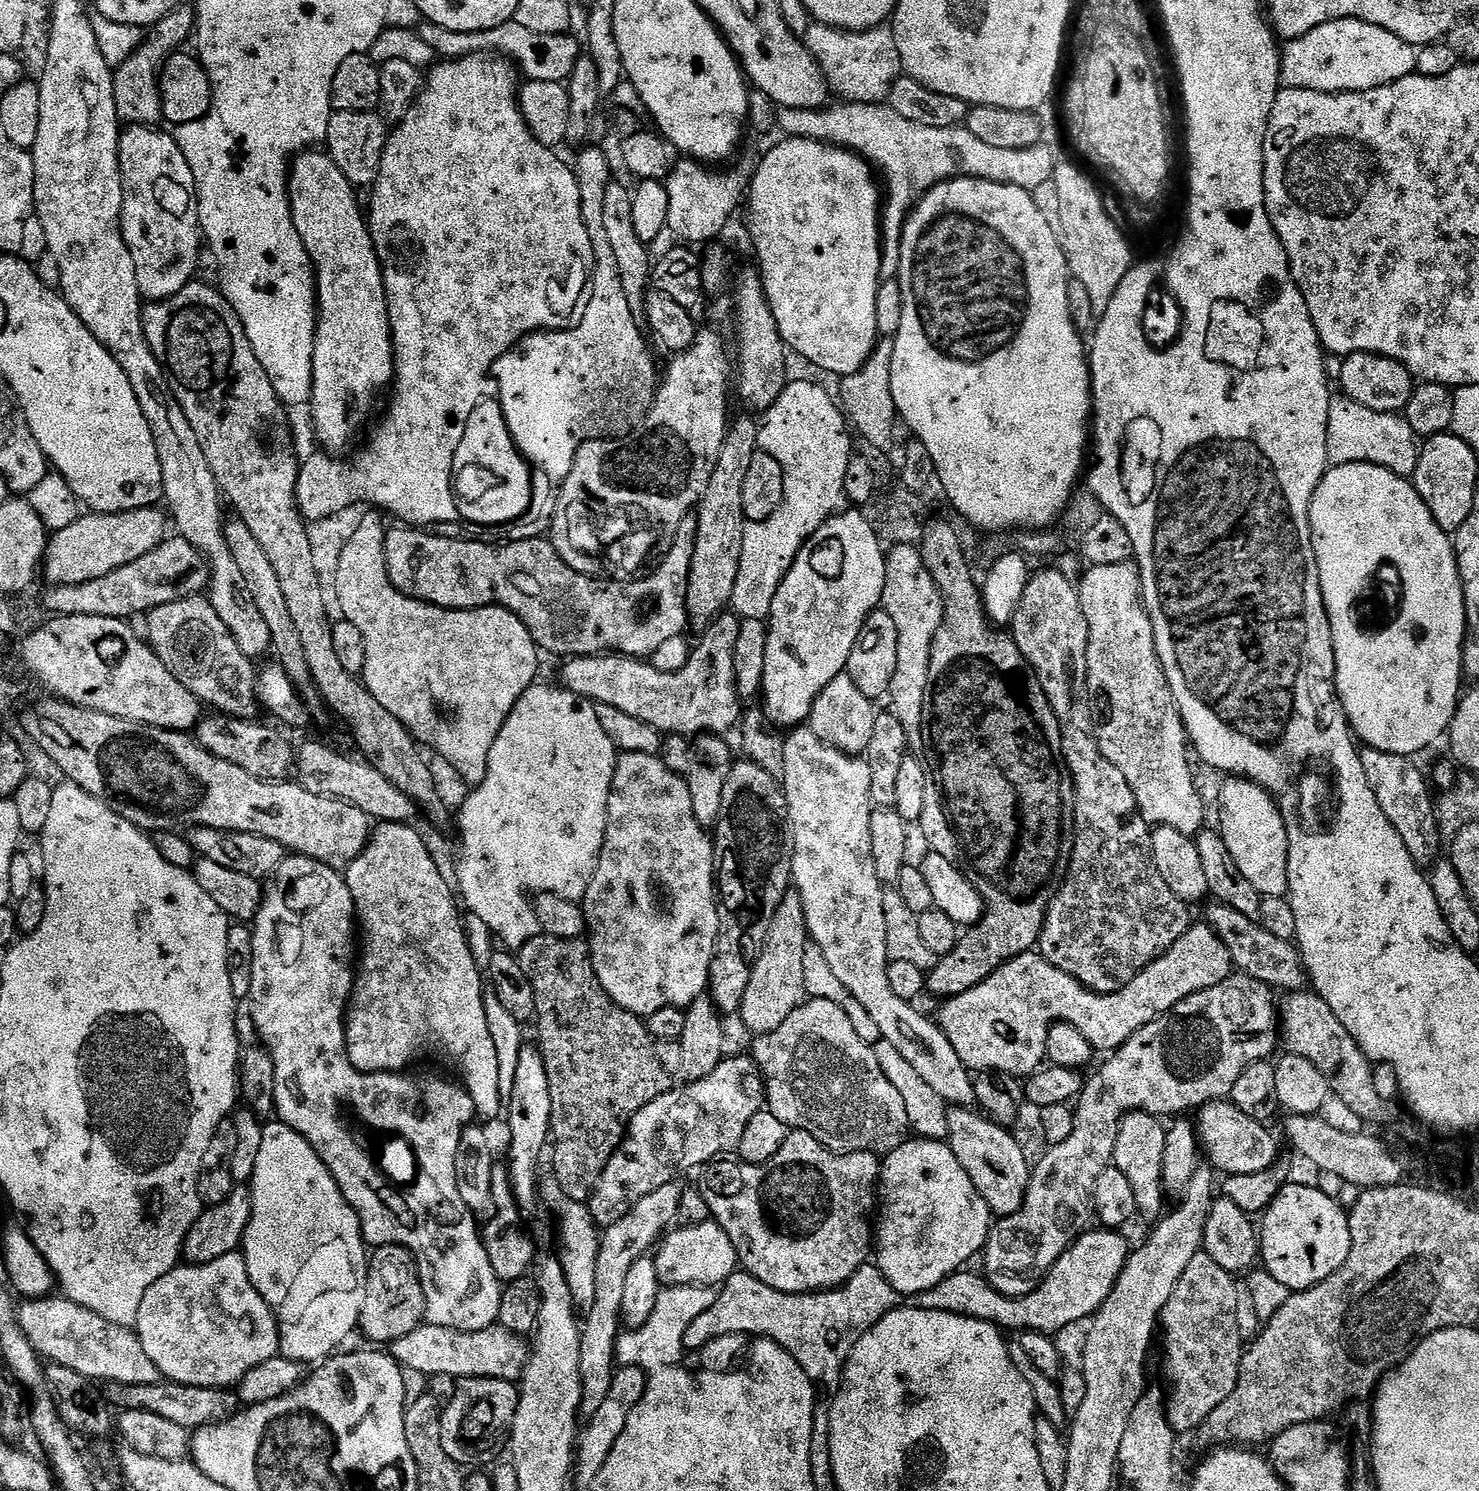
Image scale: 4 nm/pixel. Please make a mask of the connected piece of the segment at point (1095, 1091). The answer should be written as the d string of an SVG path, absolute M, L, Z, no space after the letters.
M1233 974L1227 976L1222 982L1218 982L1218 986L1210 986L1201 992L1190 994L1190 998L1186 998L1182 1002L1178 1002L1178 1006L1174 1006L1164 1016L1158 1017L1154 1022L1150 1022L1146 1026L1142 1026L1142 1030L1138 1030L1138 1034L1134 1034L1128 1039L1121 1048L1117 1048L1115 1052L1107 1057L1108 1060L1092 1077L1088 1076L1086 1083L1080 1091L1080 1095L1074 1104L1073 1111L1073 1129L1070 1138L1061 1145L1054 1145L1047 1149L1045 1156L1040 1161L1035 1161L1034 1167L1031 1169L1028 1177L1028 1187L1023 1189L1022 1199L1019 1201L1015 1210L1009 1211L1008 1215L997 1219L993 1223L992 1230L988 1234L988 1240L984 1244L982 1253L982 1261L984 1260L983 1275L986 1277L990 1286L994 1286L994 1290L998 1290L1007 1296L1025 1296L1035 1290L1040 1285L1044 1275L1054 1266L1054 1262L1058 1262L1058 1258L1062 1258L1062 1254L1069 1246L1084 1235L1089 1227L1088 1223L1093 1223L1094 1205L1094 1186L1098 1182L1098 1174L1102 1174L1112 1164L1112 1155L1114 1154L1114 1146L1118 1138L1118 1130L1120 1129L1120 1121L1130 1112L1145 1112L1157 1118L1176 1118L1181 1114L1188 1114L1188 1111L1199 1110L1203 1104L1208 1104L1212 1100L1223 1100L1231 1097L1234 1090L1234 1082L1238 1082L1238 1078L1242 1078L1242 1074L1250 1067L1251 1064L1257 1064L1259 1060L1268 1060L1271 1052L1275 1050L1276 1044L1278 1048L1278 1000L1275 1000L1273 989L1256 981L1250 976L1243 974Z

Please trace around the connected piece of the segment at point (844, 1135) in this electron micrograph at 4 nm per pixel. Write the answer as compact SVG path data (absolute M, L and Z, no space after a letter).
M812 998L812 1001L810 1000L801 1003L799 1008L792 1011L790 1018L786 1018L786 1022L782 1022L782 1026L778 1026L778 1030L765 1032L753 1039L756 1041L752 1044L750 1055L755 1060L756 1065L760 1067L761 1074L764 1075L767 1111L772 1112L774 1118L778 1118L778 1122L785 1124L789 1130L809 1132L814 1138L818 1138L818 1142L822 1142L822 1146L826 1146L832 1152L874 1152L877 1154L887 1154L894 1151L898 1146L902 1146L904 1141L909 1139L910 1136L906 1102L902 1102L902 1094L898 1094L897 1088L890 1083L890 1078L886 1078L886 1074L882 1074L882 1066L878 1066L875 1047L862 1042L862 1038L858 1038L858 1030L854 1030L843 1003L836 1001L835 1004L832 1001L835 999L832 998Z

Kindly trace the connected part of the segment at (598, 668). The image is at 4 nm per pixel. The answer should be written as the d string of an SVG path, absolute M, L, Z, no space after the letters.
M730 612L721 613L712 621L711 624L703 631L703 636L700 644L696 644L692 650L692 656L686 662L686 666L682 666L682 670L678 670L674 674L662 674L662 670L654 670L651 663L645 662L640 658L633 658L630 656L621 656L619 654L601 654L599 656L577 656L569 659L568 664L564 668L564 680L562 680L563 687L568 691L578 694L579 696L585 696L588 700L595 702L596 704L605 704L606 706L614 706L616 710L622 710L622 714L630 714L630 718L638 718L642 722L646 722L650 726L654 726L662 734L672 733L674 735L682 735L687 738L695 738L701 734L720 734L725 730L724 724L728 728L737 727L738 720L732 716L728 716L724 720L724 712L736 712L739 713L742 708L742 701L740 695L736 693L736 671L734 670L734 651L735 643L738 642L738 630L740 629L739 617Z

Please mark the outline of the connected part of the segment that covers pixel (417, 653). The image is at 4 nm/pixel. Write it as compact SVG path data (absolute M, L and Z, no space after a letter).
M376 510L369 511L362 518L362 524L356 526L350 542L342 552L338 569L338 601L342 602L342 611L348 621L354 626L358 626L358 630L362 630L362 638L366 642L366 666L362 673L364 685L370 690L370 694L374 694L374 698L378 698L381 706L392 709L394 718L398 718L398 722L402 722L402 726L406 726L406 730L415 740L425 749L433 748L468 783L468 786L475 786L484 781L486 766L490 758L490 746L494 746L494 738L500 733L500 728L506 722L506 718L510 716L514 706L522 698L522 694L526 694L526 690L537 683L538 677L536 675L540 672L541 649L536 647L527 626L518 617L512 615L510 610L495 606L490 608L439 608L399 592L390 582L386 570L386 554L384 553L386 528L385 525L380 525L380 519L382 519L381 513Z

